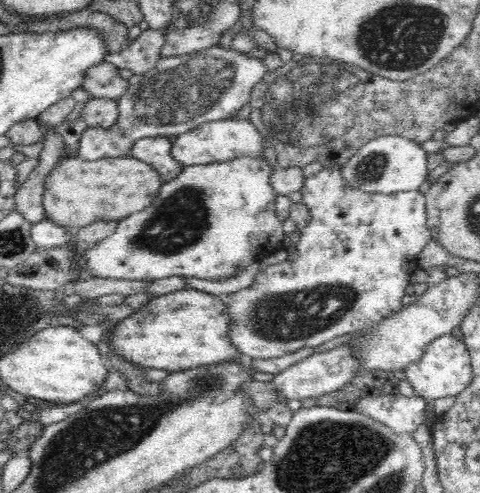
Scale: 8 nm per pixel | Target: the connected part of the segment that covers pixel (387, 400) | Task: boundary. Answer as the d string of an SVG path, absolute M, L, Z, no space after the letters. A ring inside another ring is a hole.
M399 392L390 395L364 396L352 410L367 414L376 422L394 430L396 435L412 435L424 423L428 405L421 396L402 396Z

